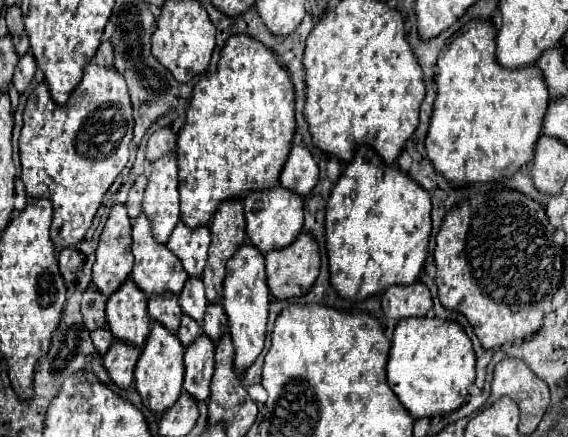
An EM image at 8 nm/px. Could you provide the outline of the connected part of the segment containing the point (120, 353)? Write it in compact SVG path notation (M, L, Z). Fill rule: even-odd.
M116 341L108 353L104 355L104 367L110 375L110 379L120 387L120 389L128 389L134 383L134 367L138 361L140 349L134 345L126 345L122 341Z

